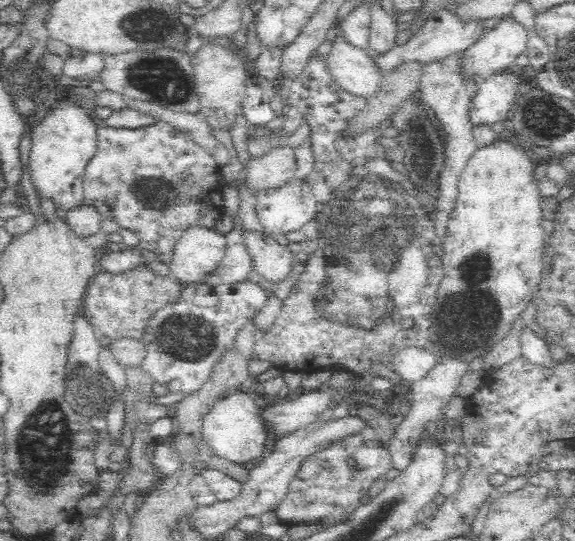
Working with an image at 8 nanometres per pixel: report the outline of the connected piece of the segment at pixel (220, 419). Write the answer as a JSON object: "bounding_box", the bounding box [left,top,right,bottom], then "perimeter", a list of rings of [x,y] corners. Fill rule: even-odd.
{"bounding_box":[202,391,268,463],"perimeter":[[[242,391],[218,398],[204,416],[202,446],[210,447],[218,457],[238,463],[258,461],[267,450],[268,436],[258,418],[261,410],[258,396]]]}

